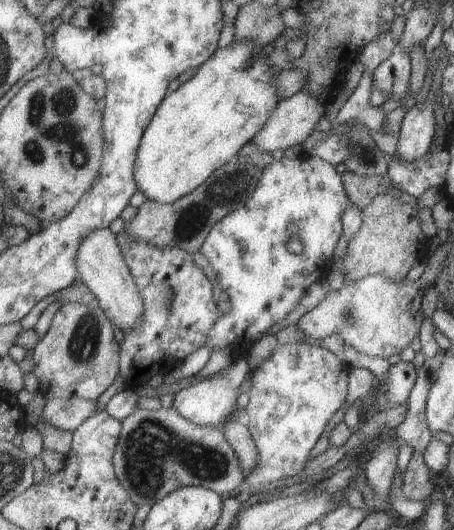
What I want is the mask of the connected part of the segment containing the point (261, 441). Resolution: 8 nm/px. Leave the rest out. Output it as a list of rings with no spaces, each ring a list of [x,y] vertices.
[[[302,340],[281,345],[269,360],[251,369],[246,427],[255,443],[257,460],[255,468],[244,475],[244,486],[259,489],[301,471],[327,420],[345,402],[347,372],[347,366],[329,350]]]

